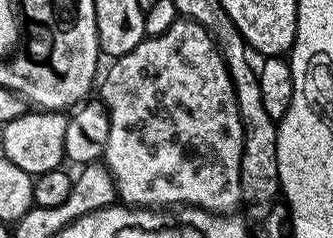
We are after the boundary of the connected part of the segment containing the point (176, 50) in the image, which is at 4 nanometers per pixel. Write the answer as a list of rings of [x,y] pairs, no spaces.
[[[177,18],[170,28],[162,30],[158,36],[150,35],[141,40],[135,50],[116,57],[109,68],[109,73],[104,76],[99,84],[99,99],[104,104],[107,114],[111,118],[111,131],[107,134],[107,148],[103,163],[109,167],[113,181],[117,187],[117,195],[122,205],[130,208],[151,208],[154,210],[169,210],[174,206],[188,206],[202,208],[208,212],[218,214],[233,214],[238,211],[237,204],[242,203],[240,192],[240,155],[243,154],[244,132],[240,124],[240,114],[236,106],[235,90],[232,78],[229,77],[228,66],[221,57],[213,34],[193,20]]]

